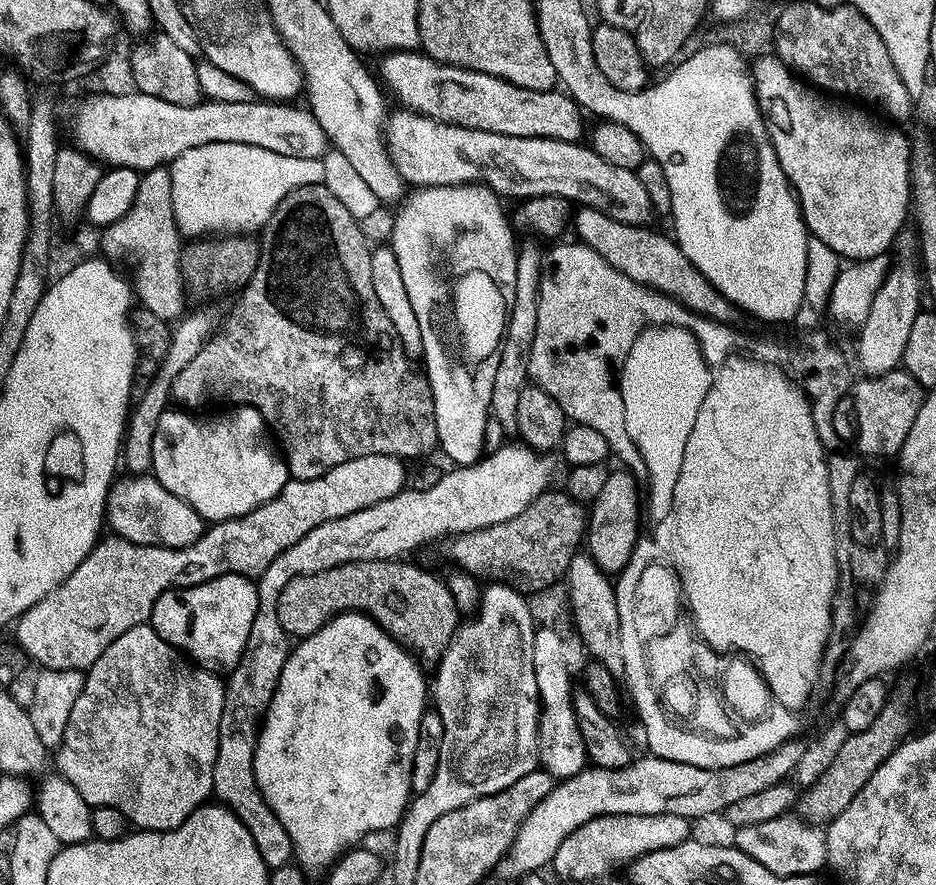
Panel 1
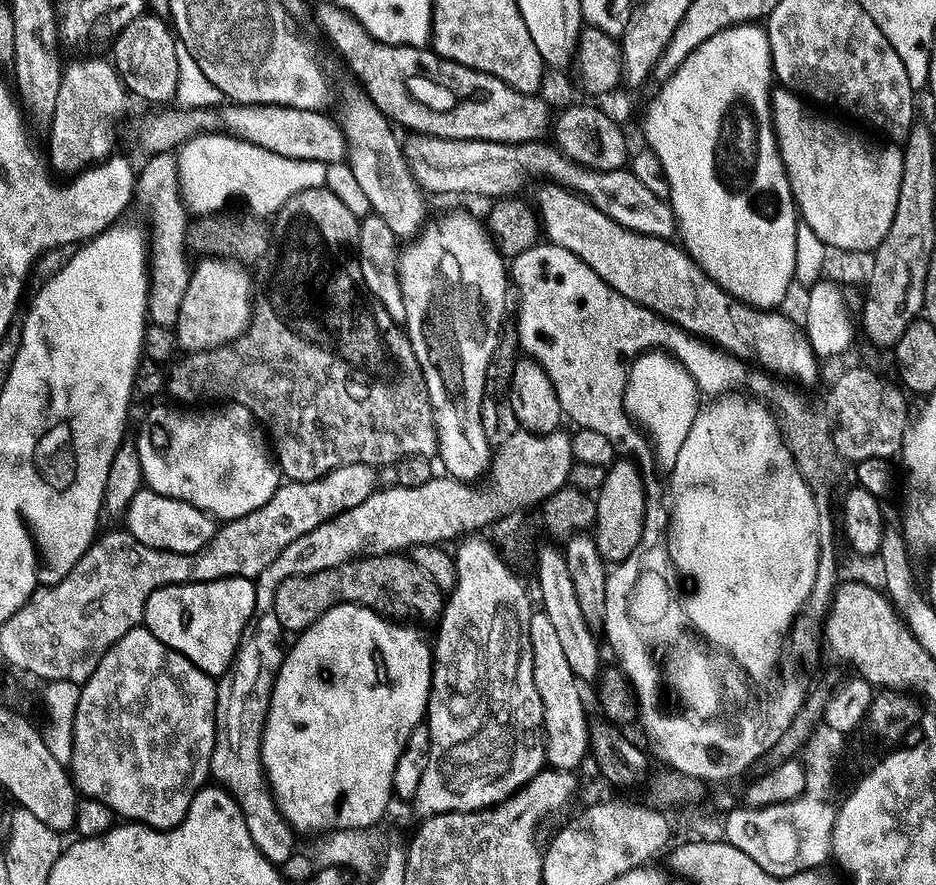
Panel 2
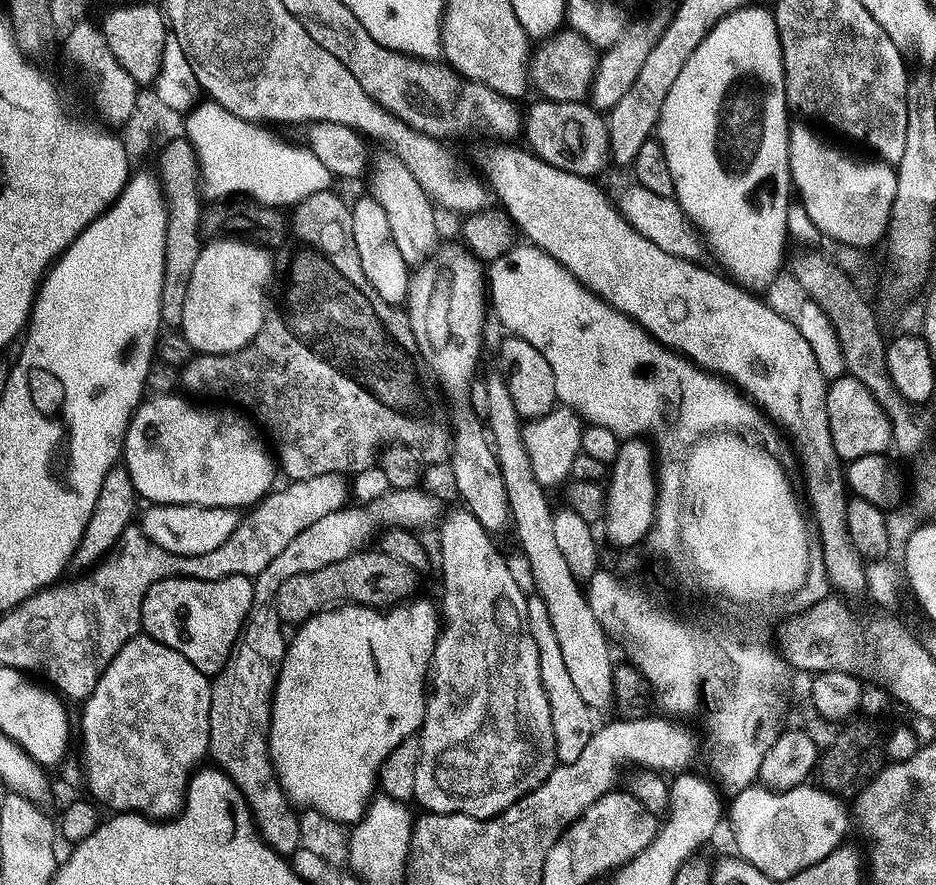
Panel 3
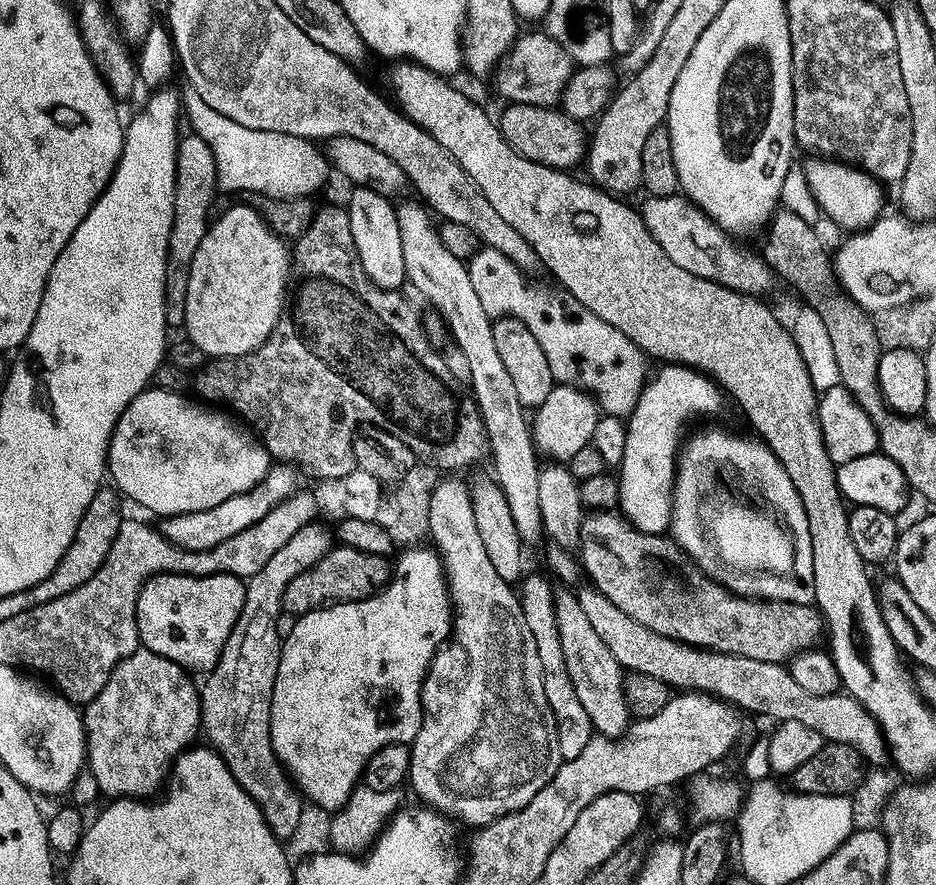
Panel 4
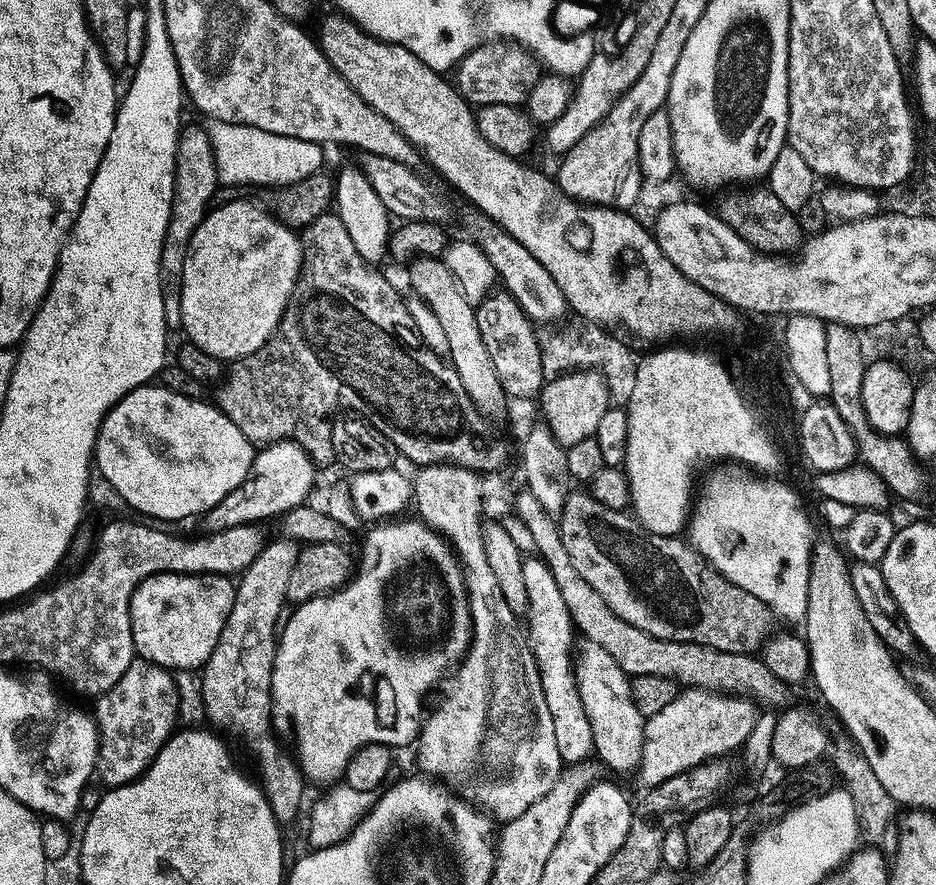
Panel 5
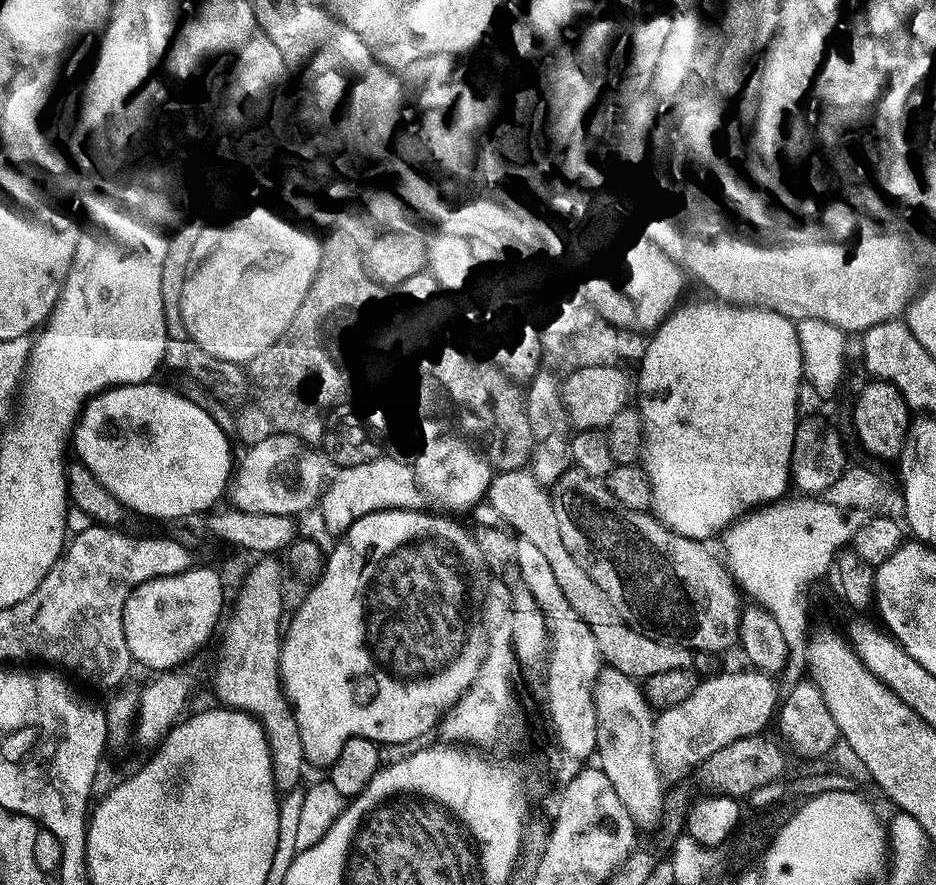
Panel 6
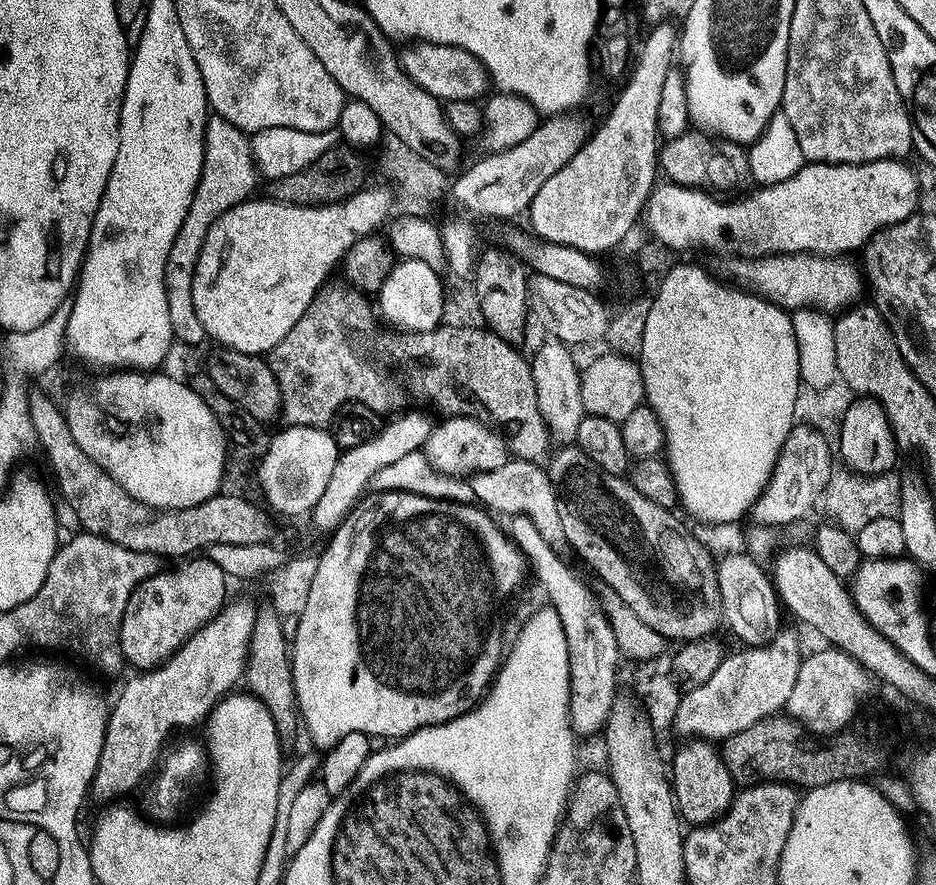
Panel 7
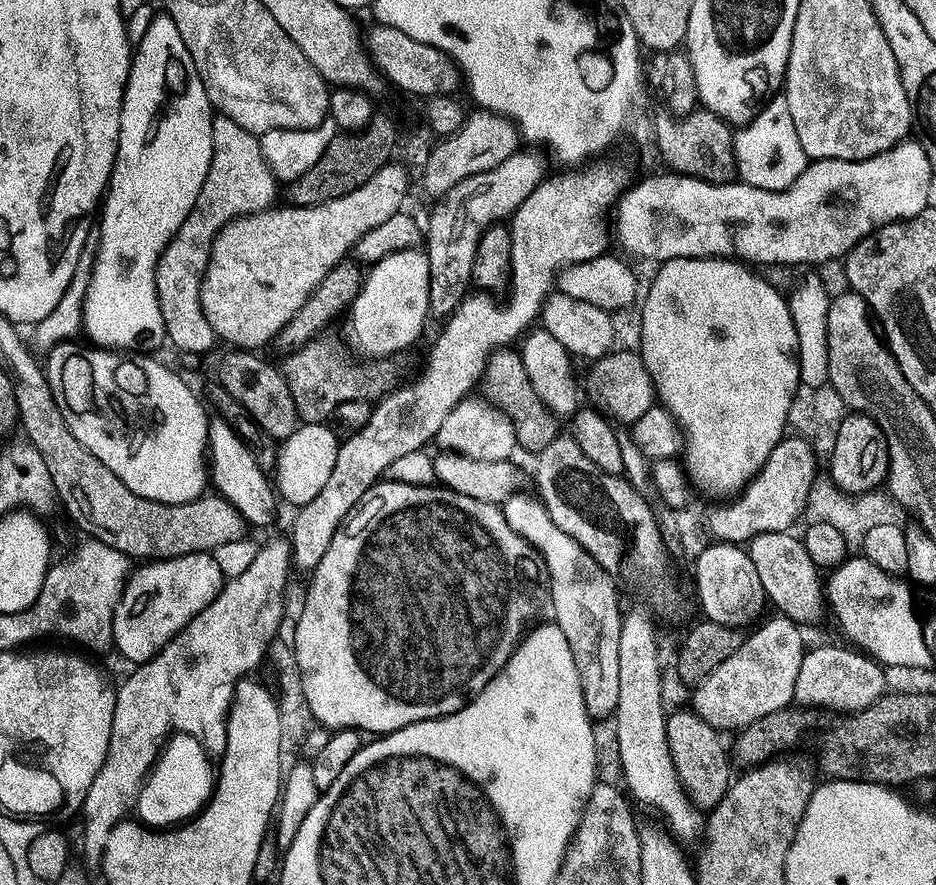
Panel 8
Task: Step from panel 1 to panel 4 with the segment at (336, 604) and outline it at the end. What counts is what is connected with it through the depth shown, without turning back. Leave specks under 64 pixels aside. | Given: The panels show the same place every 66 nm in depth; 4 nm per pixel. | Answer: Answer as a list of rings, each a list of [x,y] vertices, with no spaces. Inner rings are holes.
[[[333,546],[321,560],[302,570],[302,574],[290,578],[284,591],[282,608],[285,613],[292,612],[293,617],[304,616],[315,608],[322,608],[333,602],[362,600],[371,596],[374,590],[385,587],[389,579],[390,564],[385,557],[366,554],[347,546]]]

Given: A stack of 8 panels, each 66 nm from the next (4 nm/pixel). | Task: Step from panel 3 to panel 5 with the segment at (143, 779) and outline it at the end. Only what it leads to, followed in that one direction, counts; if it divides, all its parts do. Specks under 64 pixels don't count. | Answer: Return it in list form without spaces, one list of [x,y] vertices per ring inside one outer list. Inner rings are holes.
[[[136,658],[116,685],[95,701],[94,719],[100,751],[98,776],[105,780],[105,785],[128,784],[135,780],[177,727],[176,707],[180,696],[172,676],[175,675],[169,669]]]

